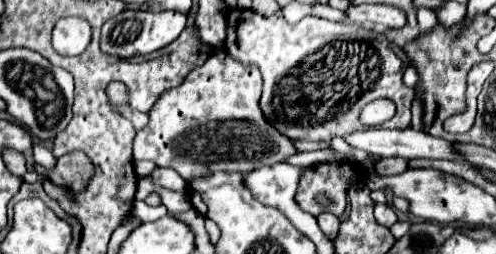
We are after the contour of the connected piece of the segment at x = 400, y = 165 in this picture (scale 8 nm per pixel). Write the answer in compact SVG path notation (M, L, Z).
M389 157L389 159L381 159L375 165L375 173L379 173L379 175L397 175L397 173L403 173L407 167L409 167L407 159Z

